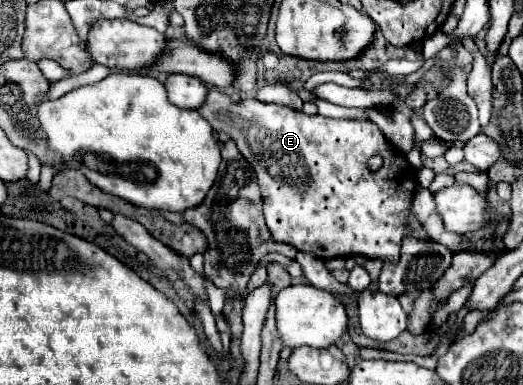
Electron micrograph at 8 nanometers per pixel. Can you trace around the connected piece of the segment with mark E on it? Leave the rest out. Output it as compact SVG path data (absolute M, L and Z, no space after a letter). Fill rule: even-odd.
M211 89L203 107L197 111L211 123L215 131L227 133L255 169L263 195L265 221L275 241L289 243L295 249L311 253L319 259L367 255L369 259L397 261L407 223L415 237L429 239L417 219L411 215L411 197L417 185L417 171L411 169L407 159L397 151L393 155L385 141L385 135L373 121L347 121L327 119L321 115L305 115L285 105L261 103L257 99L243 99L235 103L227 93L219 89ZM375 155L383 159L383 167L371 171L367 167L367 161Z

